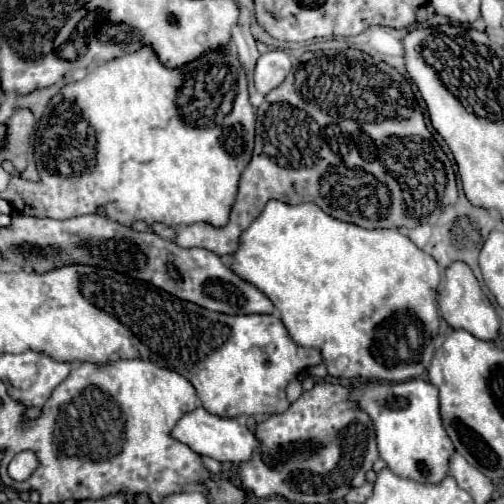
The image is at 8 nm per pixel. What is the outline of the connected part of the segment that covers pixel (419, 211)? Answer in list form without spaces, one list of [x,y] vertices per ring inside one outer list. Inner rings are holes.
[[[326,49],[304,53],[284,83],[272,89],[266,95],[266,103],[256,109],[256,147],[250,163],[242,171],[230,221],[220,229],[214,229],[210,223],[178,227],[174,241],[180,247],[202,247],[216,255],[230,255],[238,247],[240,233],[260,215],[270,199],[280,199],[290,205],[312,201],[324,213],[364,229],[410,229],[418,223],[436,223],[444,205],[456,203],[458,189],[452,163],[428,131],[410,83],[396,69],[362,51]],[[376,179],[386,185],[388,191],[376,191]],[[398,183],[406,187],[412,197],[398,197]]]

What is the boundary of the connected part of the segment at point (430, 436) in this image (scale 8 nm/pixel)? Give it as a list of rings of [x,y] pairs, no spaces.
[[[408,379],[404,383],[382,383],[382,381],[356,381],[350,385],[350,399],[356,403],[356,409],[370,415],[376,429],[378,453],[386,461],[388,469],[400,477],[414,479],[420,483],[438,483],[448,475],[448,459],[454,451],[452,441],[448,439],[440,411],[438,411],[438,389],[424,379]]]

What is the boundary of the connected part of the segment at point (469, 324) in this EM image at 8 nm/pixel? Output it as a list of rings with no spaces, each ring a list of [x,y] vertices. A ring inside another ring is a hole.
[[[454,261],[444,269],[442,285],[436,291],[436,301],[438,301],[442,317],[454,329],[466,329],[468,333],[472,333],[478,339],[496,339],[498,337],[498,327],[500,327],[498,315],[494,311],[494,307],[490,305],[488,297],[484,295],[484,291],[480,289],[472,269],[464,261]]]

